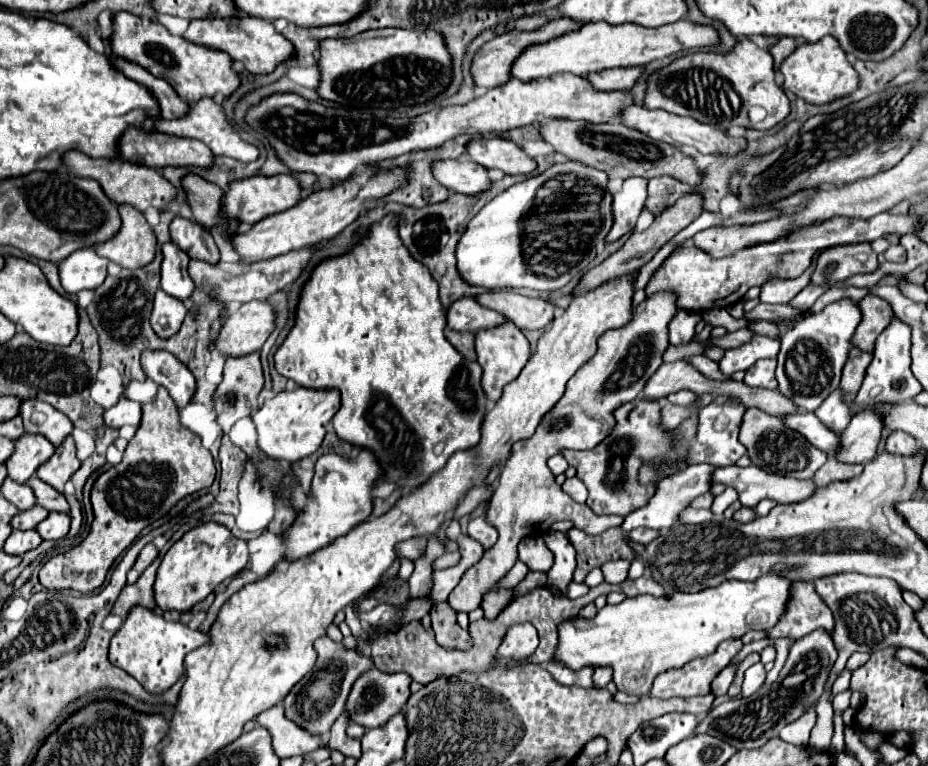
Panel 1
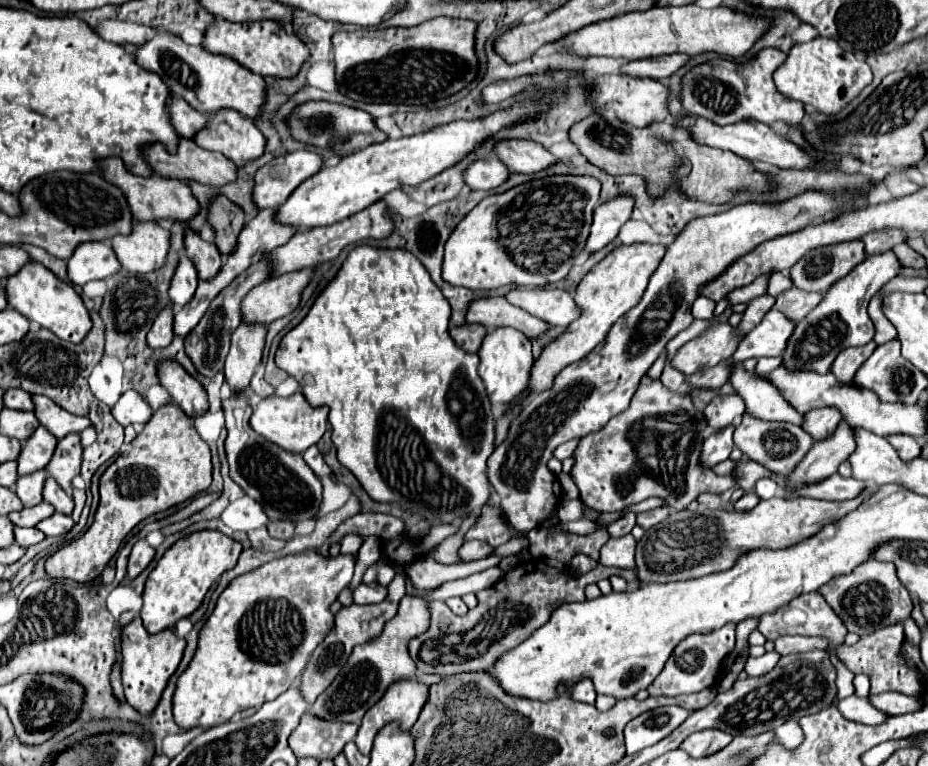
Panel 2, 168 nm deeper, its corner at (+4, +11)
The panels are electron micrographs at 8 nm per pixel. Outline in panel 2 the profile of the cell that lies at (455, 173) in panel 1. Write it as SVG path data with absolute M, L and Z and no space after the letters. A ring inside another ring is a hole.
M487 157L487 159L477 159L473 161L465 171L463 171L463 179L471 189L495 189L499 187L507 177L509 177L509 169L495 157Z

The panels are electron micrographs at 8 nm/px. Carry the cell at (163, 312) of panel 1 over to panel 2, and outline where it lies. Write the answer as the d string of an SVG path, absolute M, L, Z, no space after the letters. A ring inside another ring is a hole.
M169 303L169 305L165 305L161 311L159 311L159 315L155 317L155 321L153 321L153 327L151 327L151 331L147 333L147 343L151 345L151 347L165 347L165 345L169 345L171 343L171 339L173 339L173 303Z

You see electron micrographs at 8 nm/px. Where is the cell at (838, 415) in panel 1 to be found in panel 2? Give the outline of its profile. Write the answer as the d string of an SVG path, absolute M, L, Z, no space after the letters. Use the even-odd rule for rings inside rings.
M831 407L811 409L809 413L805 413L805 421L801 427L807 433L811 433L815 441L819 441L823 437L829 437L841 419L843 417L839 417L839 409L831 409Z

